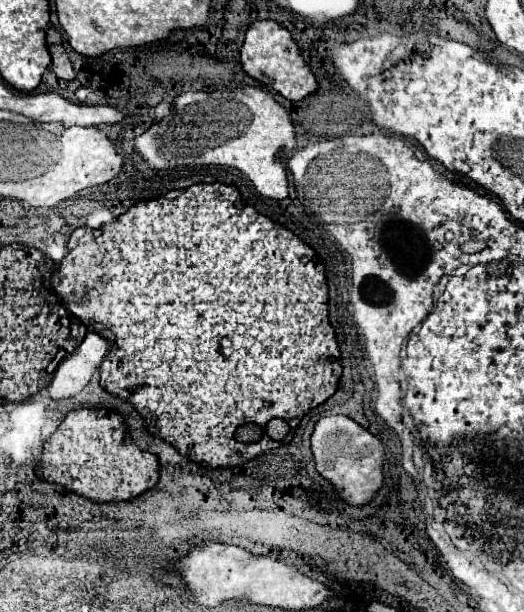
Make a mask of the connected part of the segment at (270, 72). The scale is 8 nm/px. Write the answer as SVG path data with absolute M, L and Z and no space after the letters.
M257 21L247 29L245 43L241 49L241 63L243 63L243 69L253 79L257 79L259 83L267 85L273 91L279 91L285 99L291 99L291 101L305 99L307 95L315 93L319 87L313 71L309 69L309 65L301 55L297 41L277 21Z

